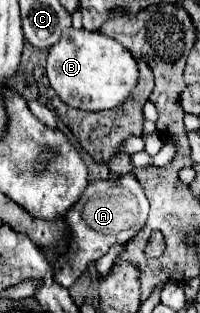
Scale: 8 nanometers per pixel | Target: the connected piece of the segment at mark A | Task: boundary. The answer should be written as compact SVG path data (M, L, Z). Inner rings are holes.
M124 175L116 181L92 179L86 185L82 197L66 213L66 221L70 225L74 241L68 257L52 263L54 281L58 281L62 287L68 289L84 273L90 261L100 259L104 253L108 253L108 249L114 243L132 239L146 225L146 219L148 219L148 199L142 193L134 175Z

